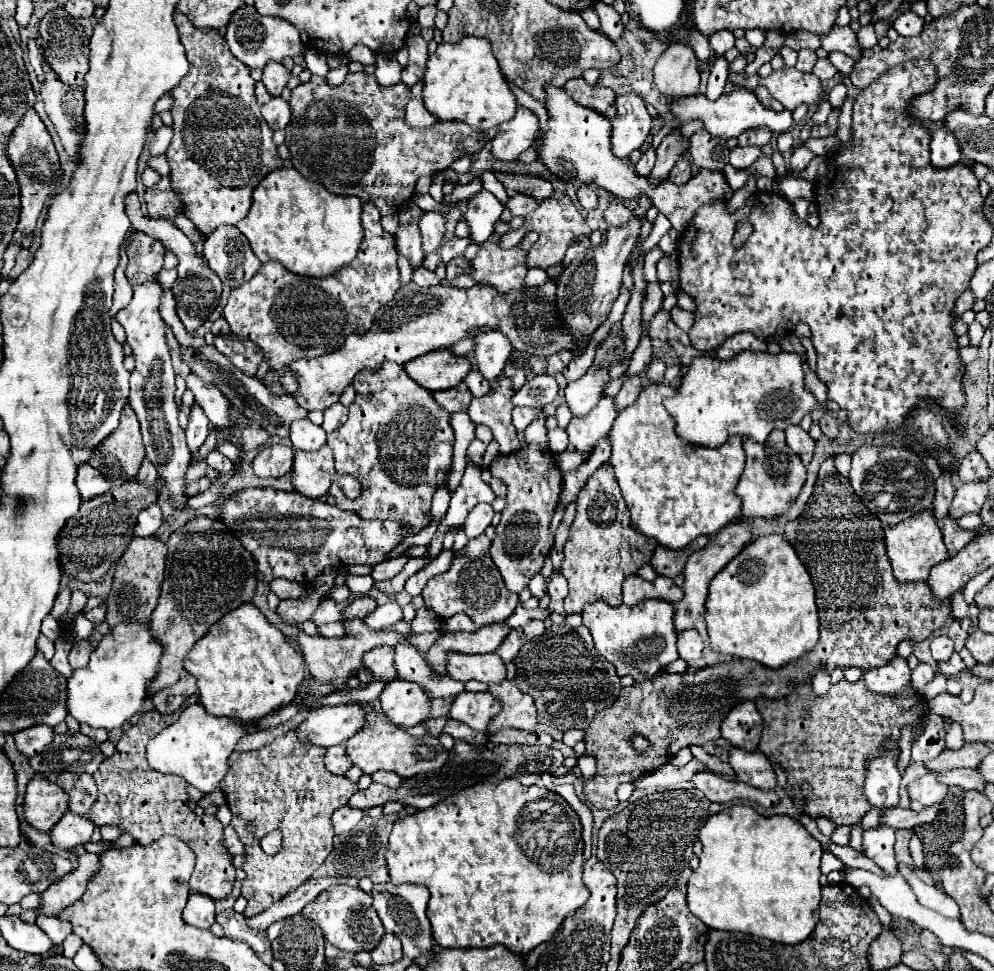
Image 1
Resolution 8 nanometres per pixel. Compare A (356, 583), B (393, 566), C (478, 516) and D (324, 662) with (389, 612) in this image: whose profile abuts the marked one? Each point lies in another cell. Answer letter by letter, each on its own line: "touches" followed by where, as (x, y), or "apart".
A: apart
B: apart
C: apart
D: touches (371, 628)

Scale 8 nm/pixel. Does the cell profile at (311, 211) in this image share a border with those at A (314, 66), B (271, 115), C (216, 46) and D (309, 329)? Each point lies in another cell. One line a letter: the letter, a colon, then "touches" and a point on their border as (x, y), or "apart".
A: apart
B: apart
C: touches (255, 187)
D: touches (327, 276)

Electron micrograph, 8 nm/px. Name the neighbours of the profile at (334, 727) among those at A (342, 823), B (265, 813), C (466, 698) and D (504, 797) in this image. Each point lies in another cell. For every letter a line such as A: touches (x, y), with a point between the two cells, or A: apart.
A: apart
B: touches (309, 741)
C: apart
D: apart

